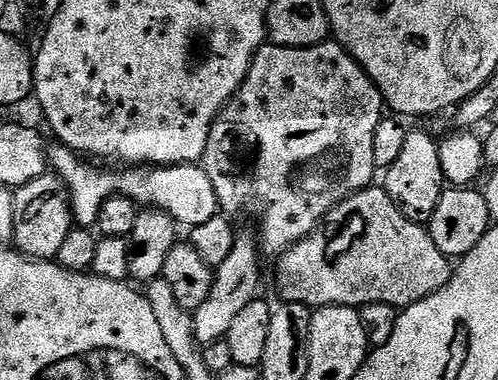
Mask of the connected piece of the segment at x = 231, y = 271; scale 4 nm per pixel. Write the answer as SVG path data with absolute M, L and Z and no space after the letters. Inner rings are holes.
M242 230L231 249L231 257L226 257L223 265L219 265L214 270L211 293L207 293L207 301L203 301L203 305L199 305L199 309L192 312L193 335L197 339L198 344L220 344L231 329L235 317L246 305L251 305L251 301L259 298L260 291L257 290L261 287L260 258L262 259L262 256L259 254L258 236L254 232L252 235L251 232Z

